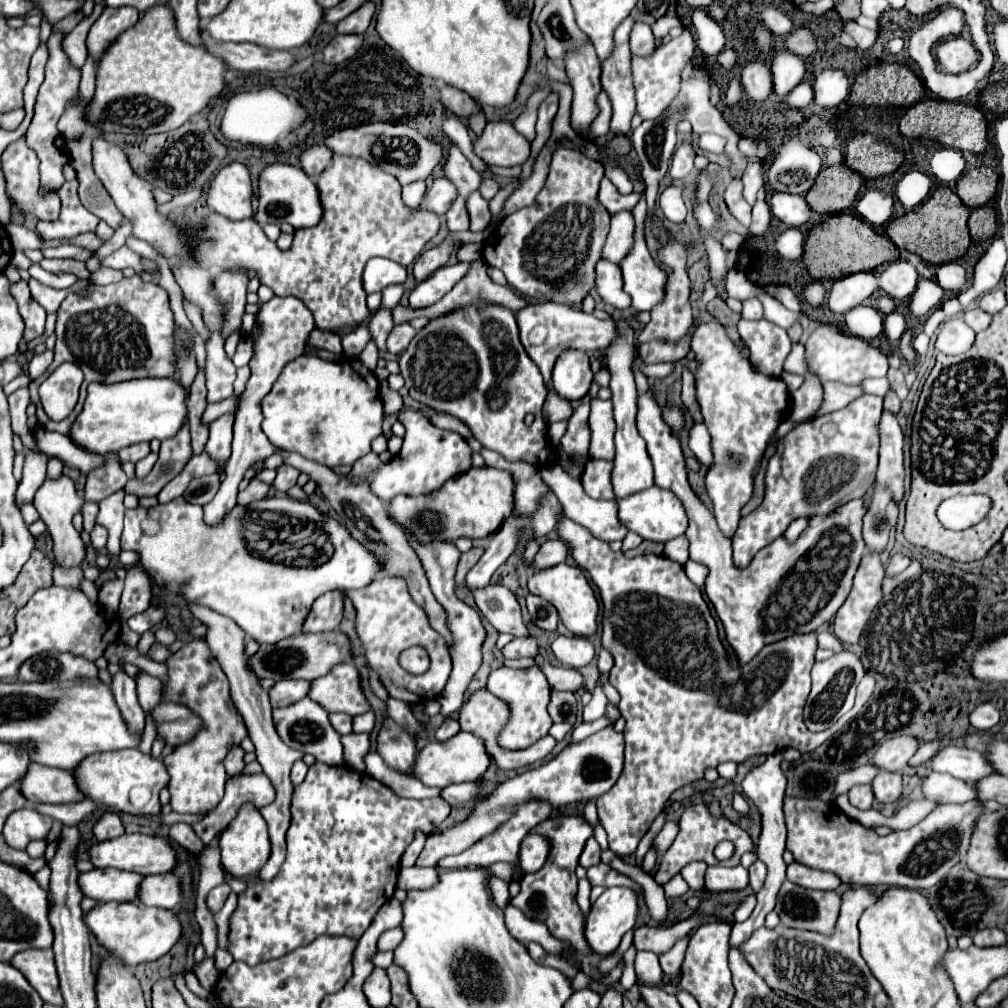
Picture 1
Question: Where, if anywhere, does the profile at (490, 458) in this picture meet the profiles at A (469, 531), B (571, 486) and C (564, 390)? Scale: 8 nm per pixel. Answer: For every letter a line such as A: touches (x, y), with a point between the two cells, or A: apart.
A: touches (512, 480)
B: touches (544, 479)
C: apart

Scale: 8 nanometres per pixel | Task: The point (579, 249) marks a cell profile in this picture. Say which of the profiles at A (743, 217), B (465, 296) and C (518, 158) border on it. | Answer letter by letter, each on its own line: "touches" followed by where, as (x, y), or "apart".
A: apart
B: touches (519, 293)
C: apart

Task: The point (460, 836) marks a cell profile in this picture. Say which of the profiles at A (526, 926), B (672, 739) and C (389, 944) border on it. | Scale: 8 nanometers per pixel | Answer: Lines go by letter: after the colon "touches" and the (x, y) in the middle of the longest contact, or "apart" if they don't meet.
A: apart
B: touches (621, 770)
C: apart

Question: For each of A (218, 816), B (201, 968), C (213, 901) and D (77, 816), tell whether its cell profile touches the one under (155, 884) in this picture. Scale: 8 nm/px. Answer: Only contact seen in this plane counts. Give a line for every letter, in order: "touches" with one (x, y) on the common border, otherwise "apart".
A: apart
B: apart
C: apart
D: apart

